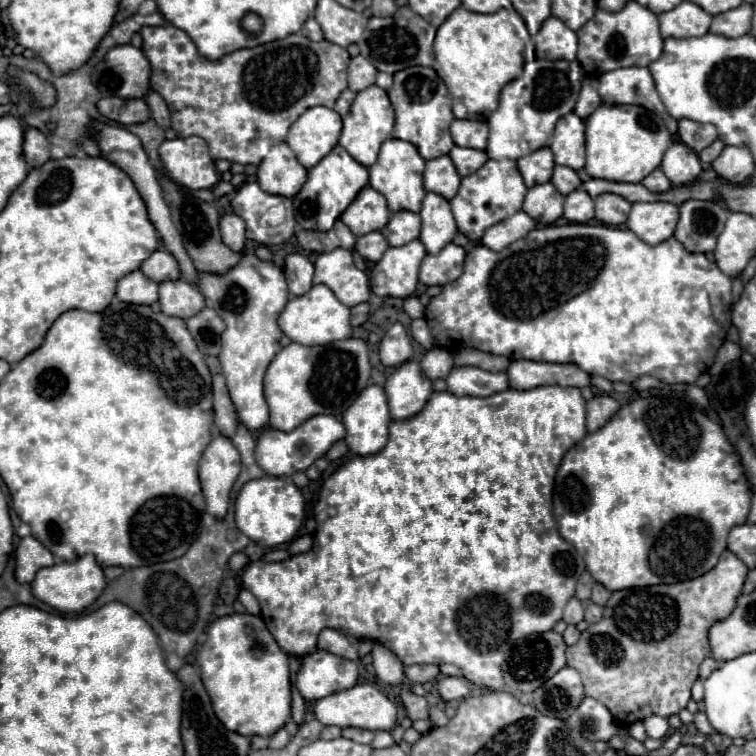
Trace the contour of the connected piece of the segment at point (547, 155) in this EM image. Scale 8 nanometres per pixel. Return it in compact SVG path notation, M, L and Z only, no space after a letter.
M539 148L539 150L519 158L517 166L521 170L521 176L523 176L527 188L531 188L535 184L549 182L551 174L553 174L553 168L555 168L553 152L549 148Z

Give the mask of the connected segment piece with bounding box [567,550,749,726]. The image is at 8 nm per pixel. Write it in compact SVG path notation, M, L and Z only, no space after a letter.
M725 550L717 566L701 578L613 592L605 604L603 618L581 632L579 642L567 648L567 666L581 674L585 694L603 702L621 726L631 726L653 714L679 714L691 698L699 664L711 654L707 640L709 628L733 612L747 572L749 568L735 554Z

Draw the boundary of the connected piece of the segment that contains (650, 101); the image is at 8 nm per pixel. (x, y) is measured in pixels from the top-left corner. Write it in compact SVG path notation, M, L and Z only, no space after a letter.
M617 68L599 78L599 96L605 104L637 104L657 112L671 134L677 132L677 120L665 114L665 106L655 90L649 68Z

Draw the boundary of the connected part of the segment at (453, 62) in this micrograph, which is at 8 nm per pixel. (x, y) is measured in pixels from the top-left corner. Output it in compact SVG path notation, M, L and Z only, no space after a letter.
M457 8L439 28L433 44L433 70L445 82L453 96L455 118L487 120L497 108L501 88L517 78L525 63L523 50L529 49L530 34L514 9L495 14L477 14Z

